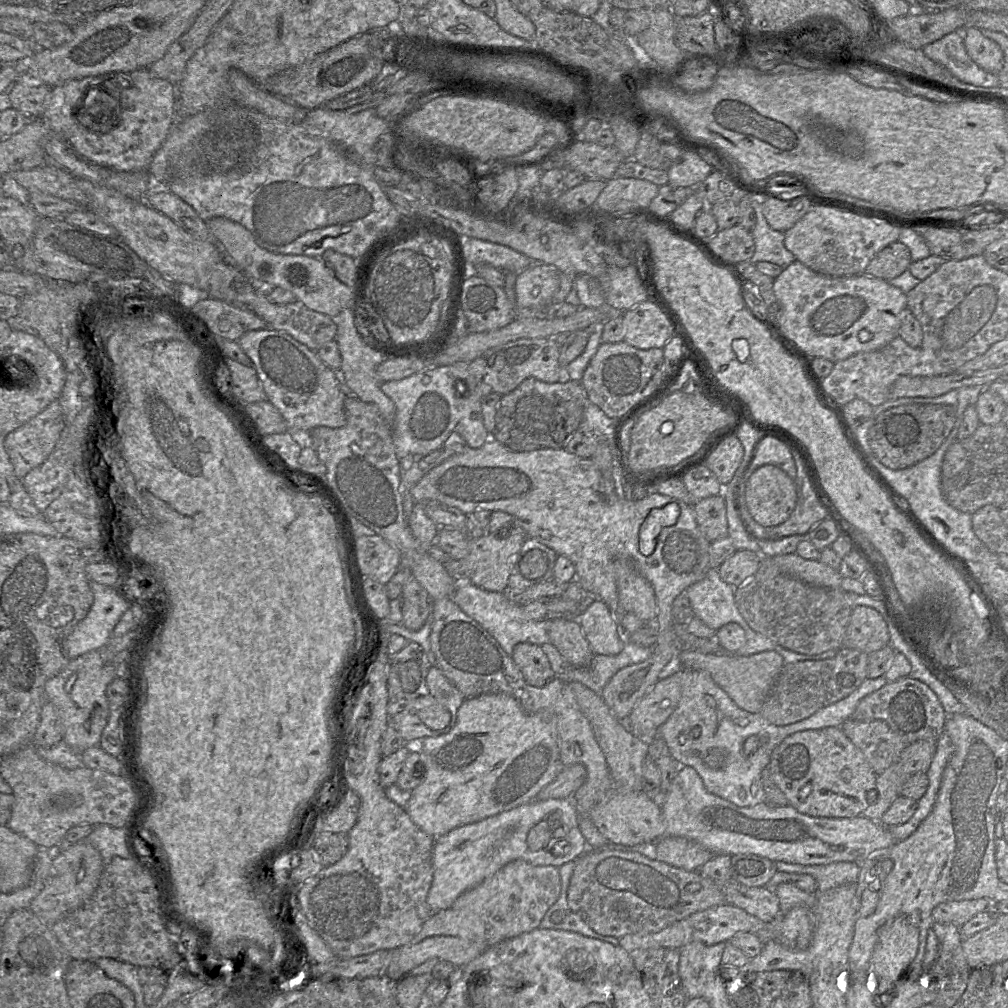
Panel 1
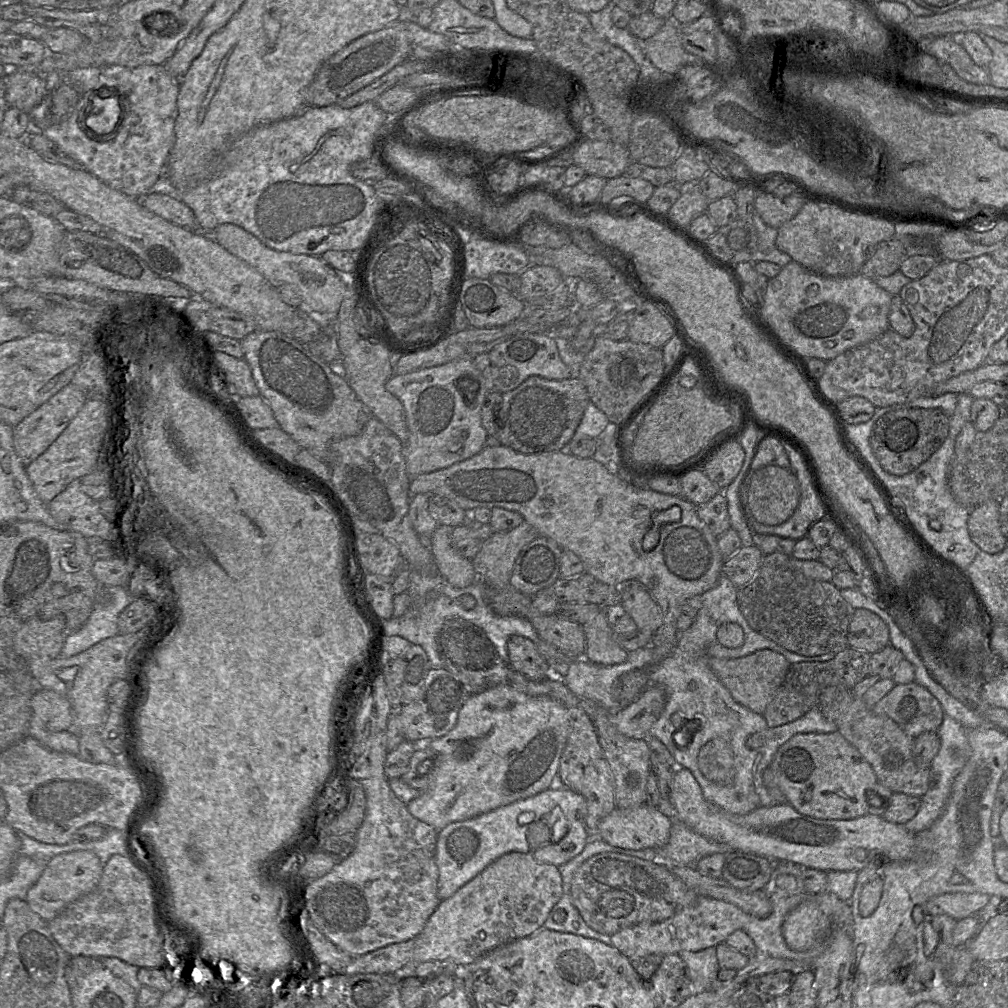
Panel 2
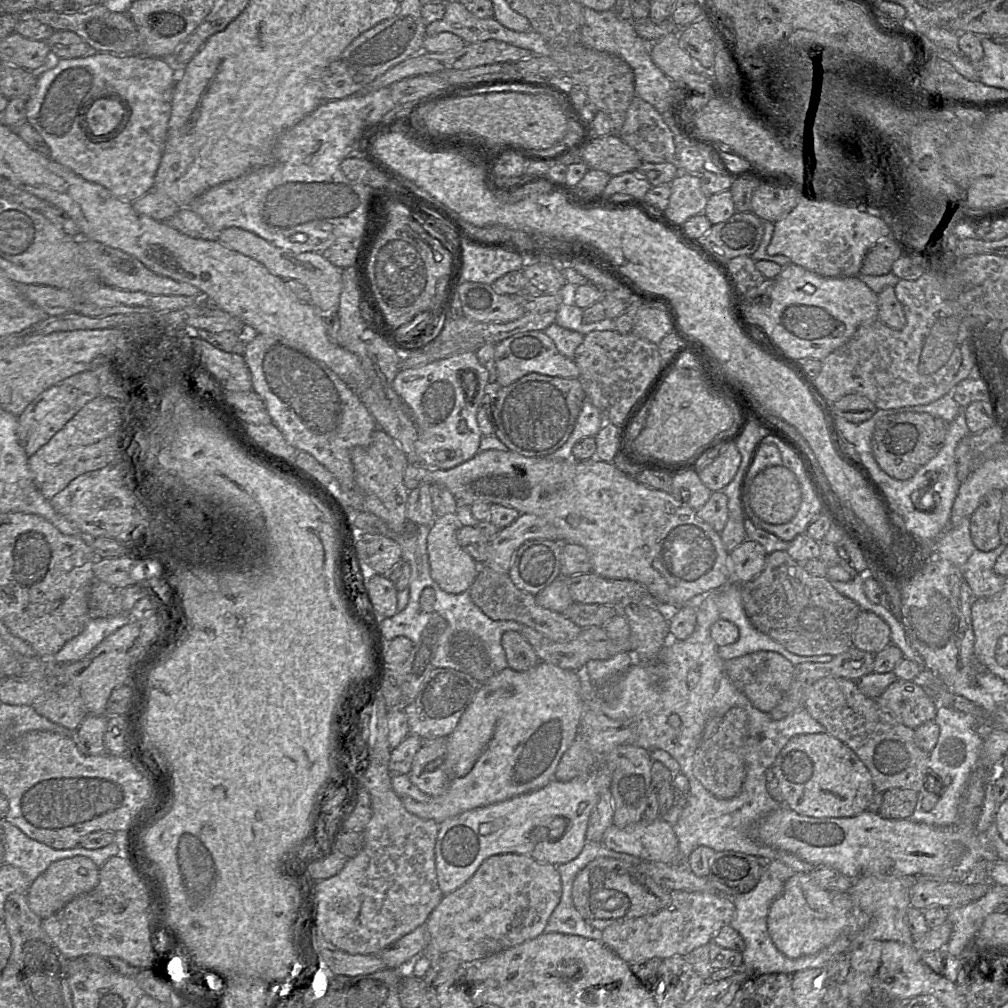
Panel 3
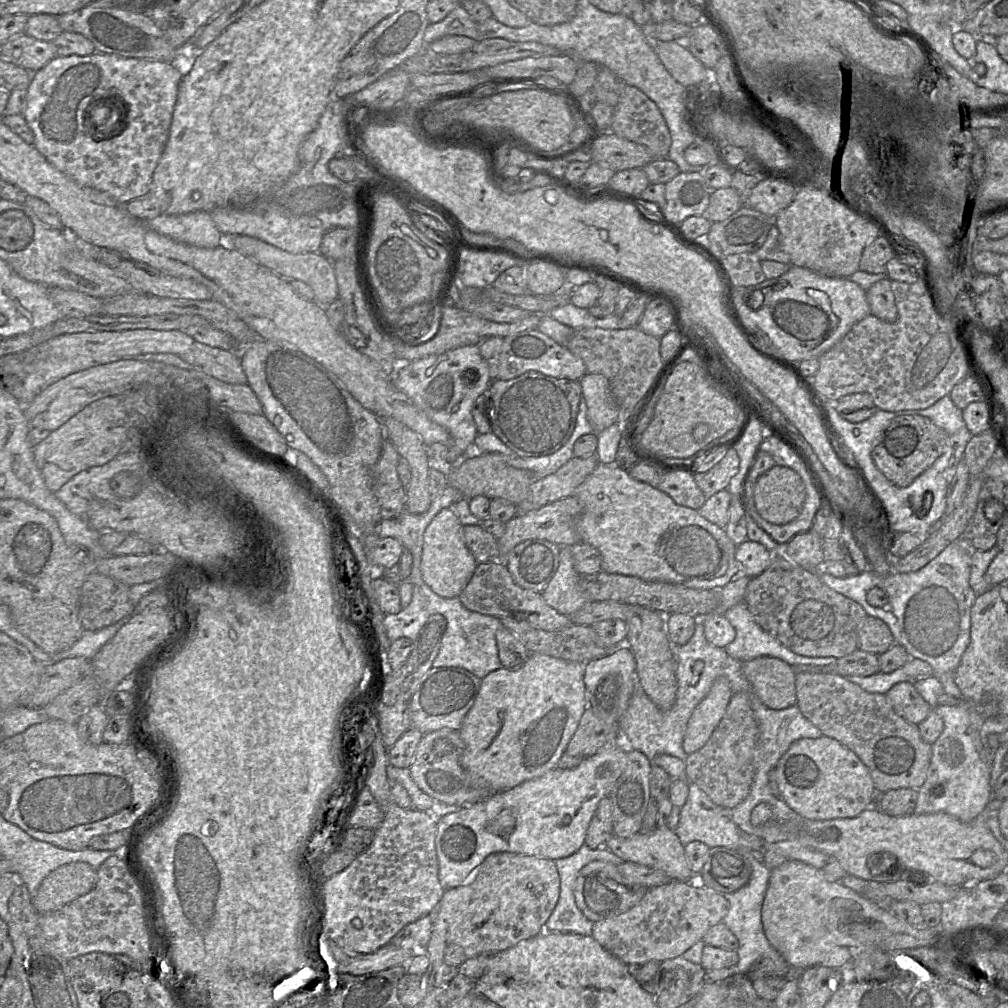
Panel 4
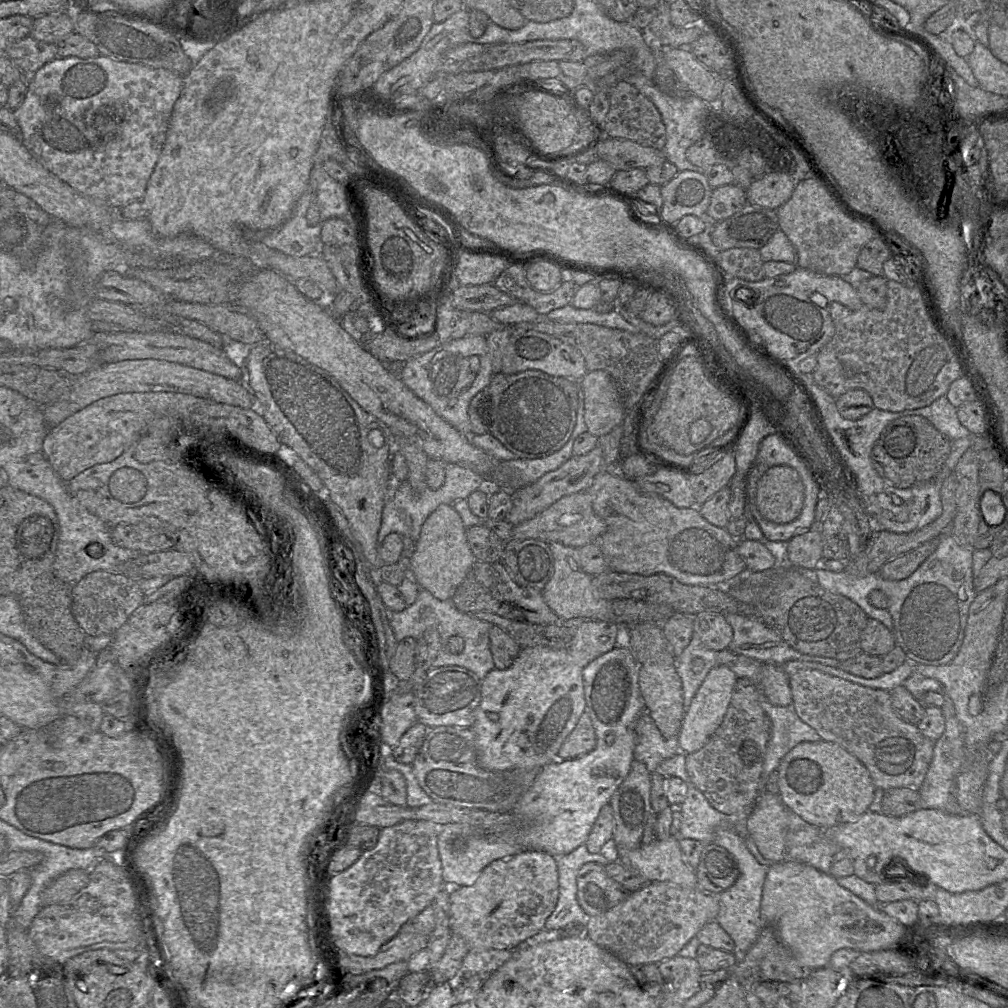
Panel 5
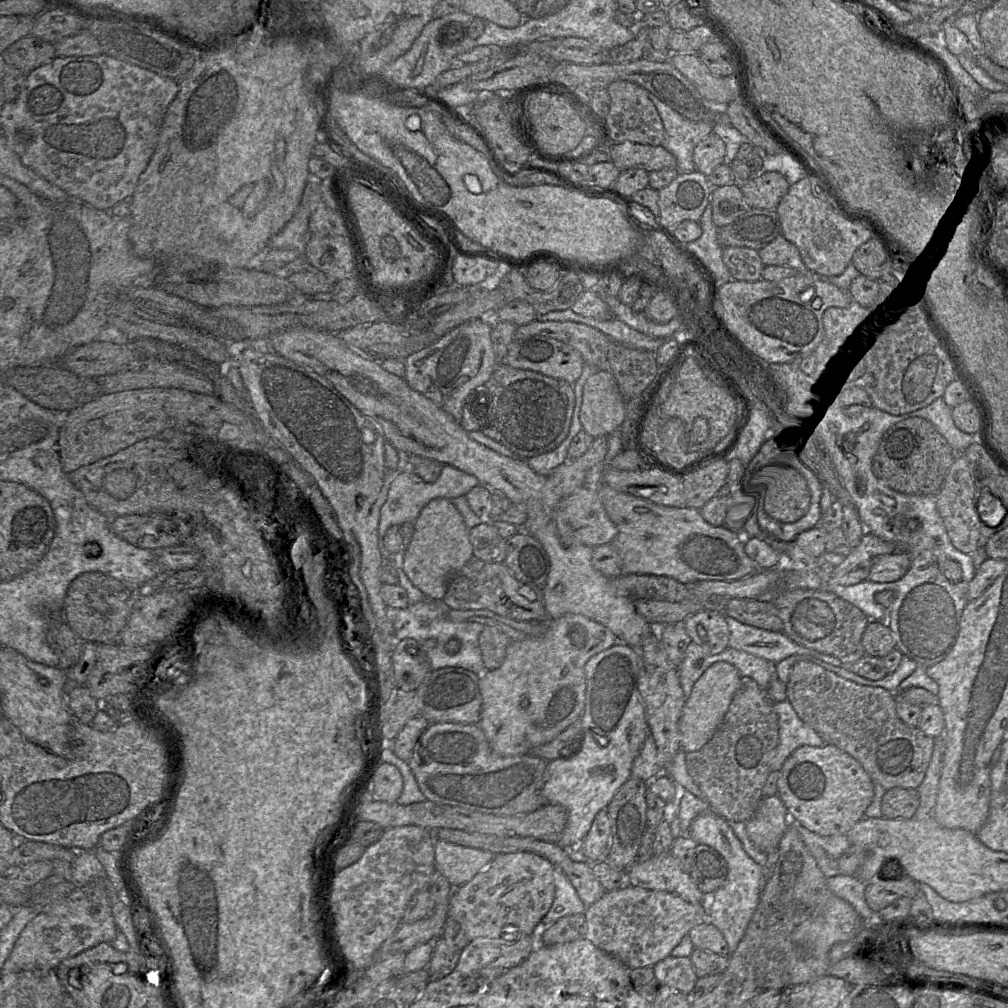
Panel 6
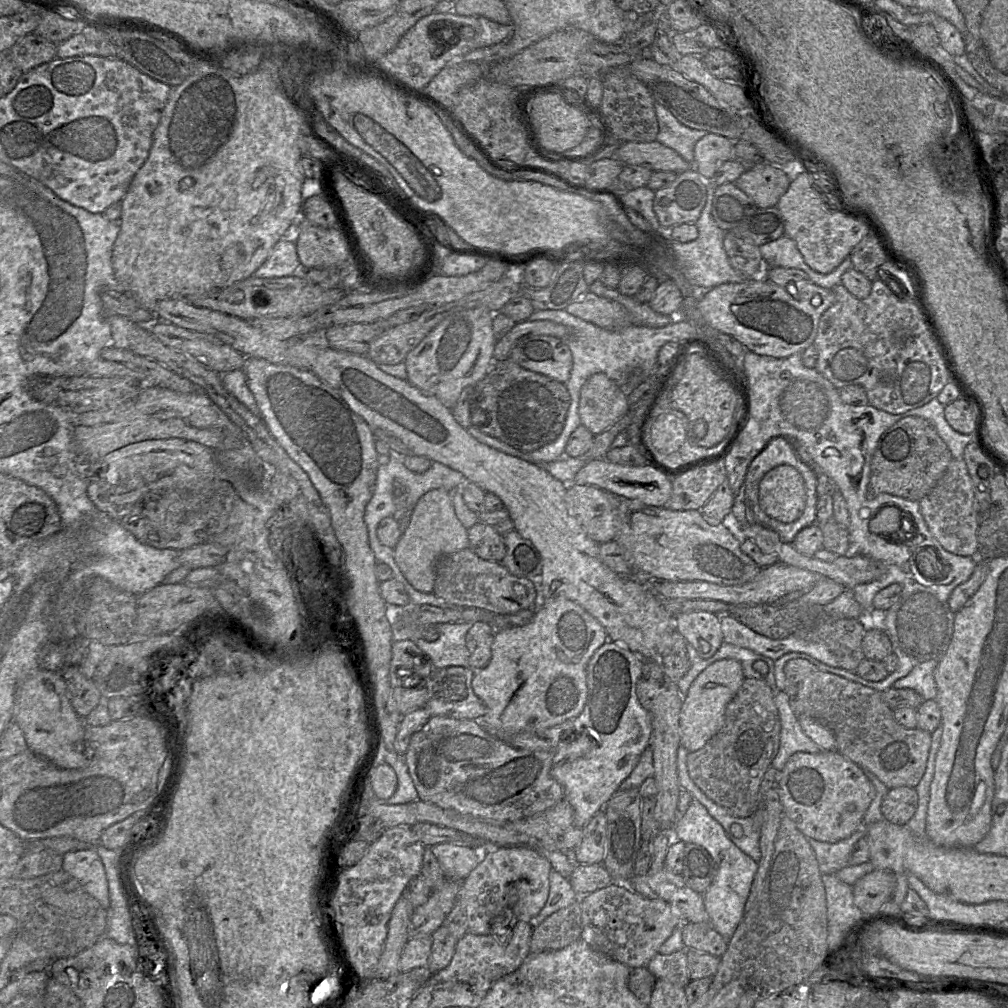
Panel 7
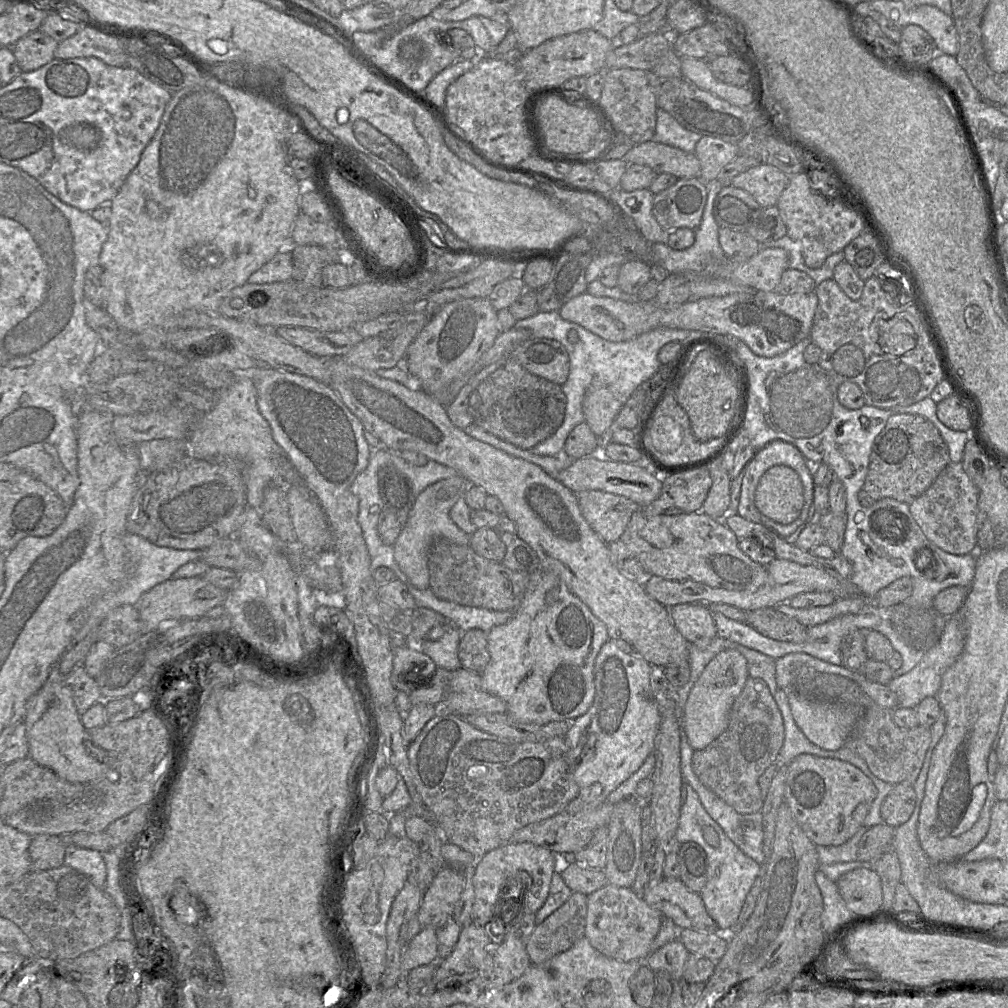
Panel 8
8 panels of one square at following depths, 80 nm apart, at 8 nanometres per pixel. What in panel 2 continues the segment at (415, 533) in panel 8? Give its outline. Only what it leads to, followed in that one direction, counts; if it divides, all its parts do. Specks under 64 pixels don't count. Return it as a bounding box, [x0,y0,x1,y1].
[430,525,478,588]

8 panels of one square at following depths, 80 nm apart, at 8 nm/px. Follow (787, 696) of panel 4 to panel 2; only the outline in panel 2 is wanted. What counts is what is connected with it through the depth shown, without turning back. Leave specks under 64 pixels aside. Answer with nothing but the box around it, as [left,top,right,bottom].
[708,649,791,715]

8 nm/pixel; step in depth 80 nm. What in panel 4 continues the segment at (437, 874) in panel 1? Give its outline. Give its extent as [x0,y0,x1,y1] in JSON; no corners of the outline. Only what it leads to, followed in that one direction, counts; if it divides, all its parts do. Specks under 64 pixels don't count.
[435,738,626,890]

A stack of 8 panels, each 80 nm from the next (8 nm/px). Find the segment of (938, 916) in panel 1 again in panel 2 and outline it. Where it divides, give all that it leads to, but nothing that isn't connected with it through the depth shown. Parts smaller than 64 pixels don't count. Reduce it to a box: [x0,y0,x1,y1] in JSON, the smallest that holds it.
[923,893,990,920]

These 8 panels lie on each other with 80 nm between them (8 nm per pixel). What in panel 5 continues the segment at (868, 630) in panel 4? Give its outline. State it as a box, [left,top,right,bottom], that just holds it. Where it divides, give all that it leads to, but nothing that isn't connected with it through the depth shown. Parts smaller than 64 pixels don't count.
[860,618,896,657]

